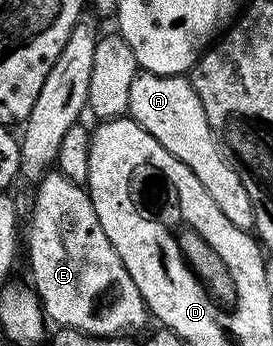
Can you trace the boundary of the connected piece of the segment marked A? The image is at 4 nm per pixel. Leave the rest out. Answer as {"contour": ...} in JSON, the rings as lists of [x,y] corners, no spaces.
{"contour":[[[138,70],[135,81],[131,81],[131,101],[128,114],[167,153],[179,157],[195,177],[211,193],[211,201],[223,209],[227,221],[239,229],[252,232],[253,226],[253,202],[243,189],[243,181],[239,181],[239,173],[225,159],[225,153],[217,145],[217,138],[213,135],[211,125],[207,121],[207,113],[203,113],[203,105],[195,93],[192,82],[188,78],[179,75],[156,75],[150,71]]]}

